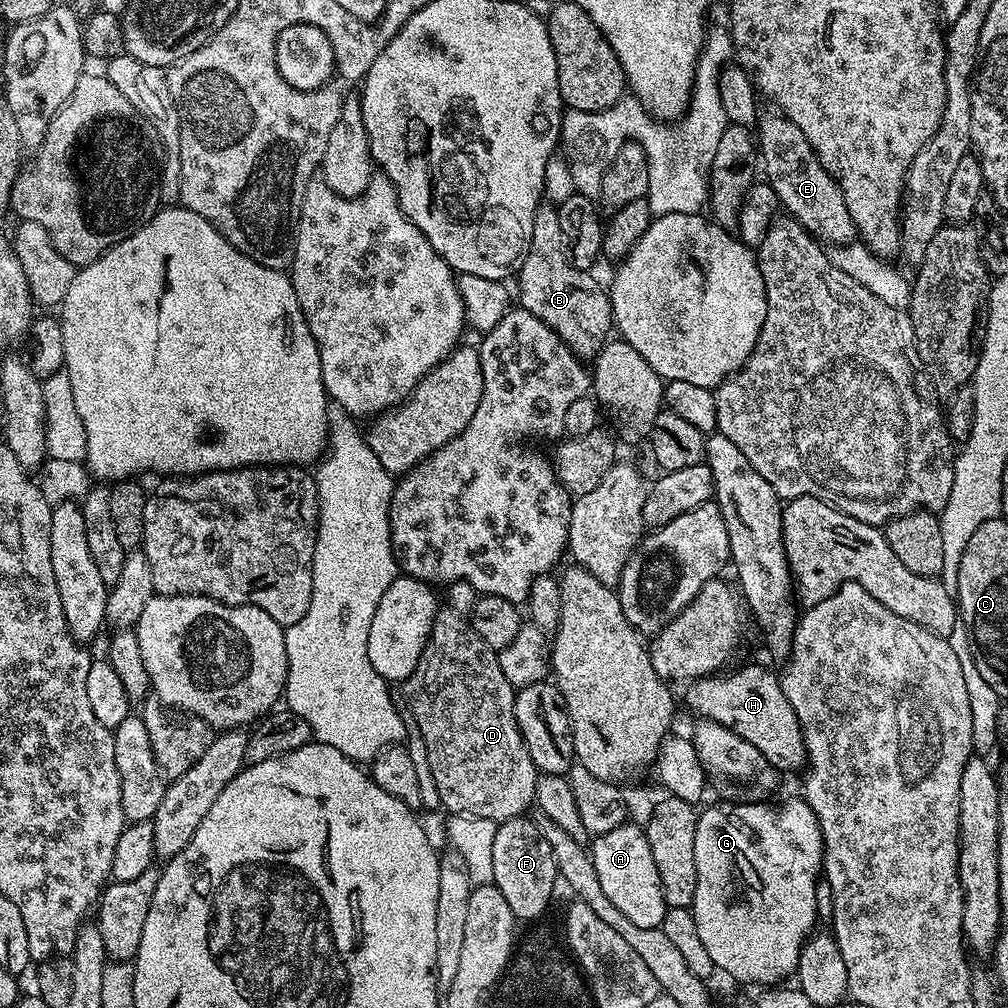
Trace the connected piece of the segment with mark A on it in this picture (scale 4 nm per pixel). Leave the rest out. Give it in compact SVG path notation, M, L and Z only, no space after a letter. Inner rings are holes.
M625 822L622 826L610 830L610 834L595 837L591 841L592 846L590 844L590 855L594 870L598 870L598 882L602 882L602 891L605 892L606 898L610 898L610 902L614 902L614 906L618 906L618 910L622 910L622 914L630 918L630 922L634 922L637 926L658 928L664 921L666 911L662 882L658 878L658 866L654 866L654 854L650 854L650 842L645 829L632 823Z

